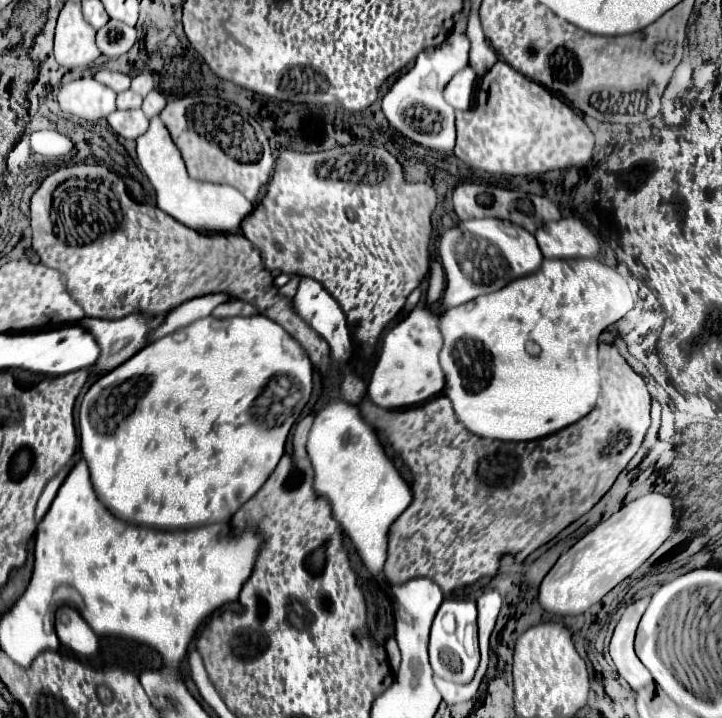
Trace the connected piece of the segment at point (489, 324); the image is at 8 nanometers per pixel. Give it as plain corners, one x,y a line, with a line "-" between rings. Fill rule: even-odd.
573,258
573,260
543,260
541,268
535,274
517,278
517,280
509,282
503,290
477,296
475,300
471,300
467,304
445,310
445,314
441,314
441,318
439,318
439,330
443,336
443,348
439,352
439,362
441,362
441,368
445,372
445,390
443,392
453,402
453,408
455,408
459,422
471,434
481,436
481,438
503,440
503,442
521,442
521,440
545,438
549,434
563,430
565,426
581,420
583,416
587,416
593,410
597,396
599,396
599,390
601,390
599,358
597,358
599,334
609,324
621,320
631,308
633,308
633,294
629,290
627,280
621,274
617,274
613,268
601,264
595,258

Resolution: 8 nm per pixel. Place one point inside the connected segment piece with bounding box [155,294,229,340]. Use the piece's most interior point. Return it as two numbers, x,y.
200,307

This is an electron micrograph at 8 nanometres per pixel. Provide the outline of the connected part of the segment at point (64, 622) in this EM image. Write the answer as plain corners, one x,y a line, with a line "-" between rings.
61,606
57,610
57,636
61,644
71,646
71,650
79,656
91,656
97,652
95,632
71,606

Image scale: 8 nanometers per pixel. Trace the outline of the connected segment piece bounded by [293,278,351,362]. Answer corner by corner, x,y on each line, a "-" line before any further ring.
301,278
299,290
293,298
295,312
331,346
331,358
335,362
347,362
351,358
351,338
347,330
347,320
333,296
313,282
311,278

